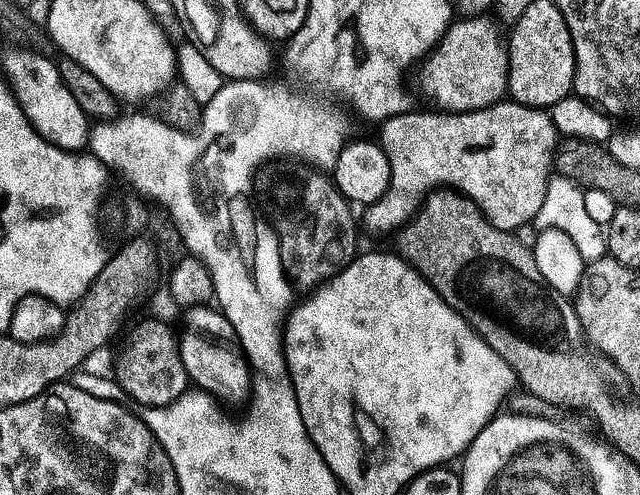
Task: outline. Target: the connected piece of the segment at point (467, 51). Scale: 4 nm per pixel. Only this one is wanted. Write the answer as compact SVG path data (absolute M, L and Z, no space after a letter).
M490 18L456 20L418 68L422 93L442 110L468 114L494 107L508 94L509 55L504 38Z

